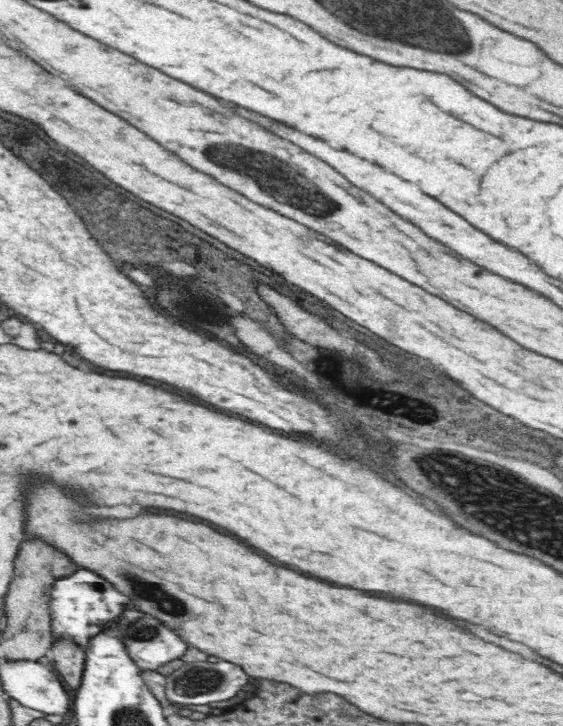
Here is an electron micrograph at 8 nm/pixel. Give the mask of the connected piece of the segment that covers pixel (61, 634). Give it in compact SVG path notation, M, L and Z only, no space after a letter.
M82 567L70 576L56 579L49 599L54 640L72 639L83 650L86 650L93 636L112 626L130 603L130 598L102 578L102 575Z

